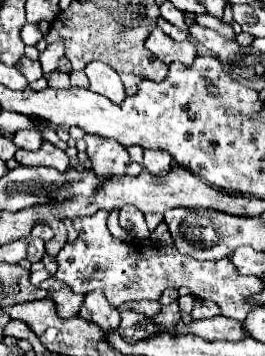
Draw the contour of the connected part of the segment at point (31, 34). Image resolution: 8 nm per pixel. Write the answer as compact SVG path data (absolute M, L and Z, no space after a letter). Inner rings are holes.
M25 24L21 30L21 38L23 38L23 42L27 42L27 46L35 46L43 36L41 36L37 24Z

